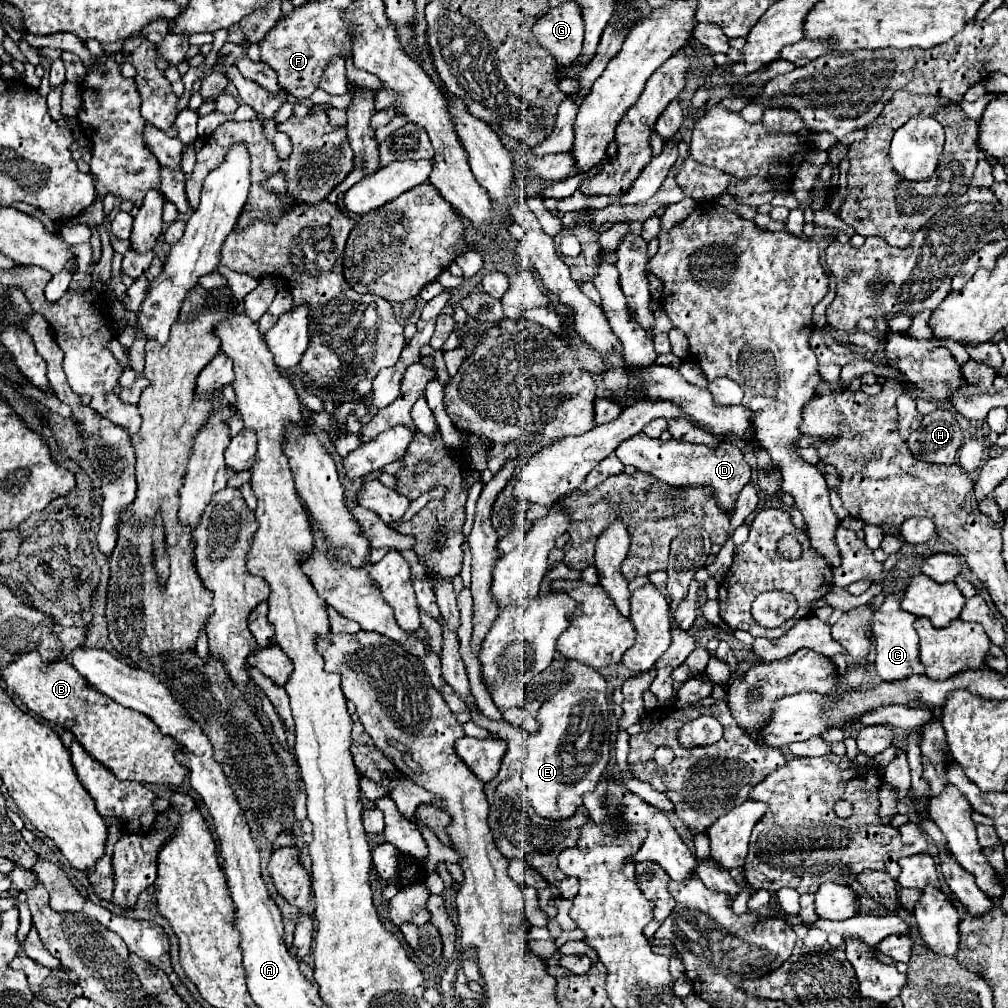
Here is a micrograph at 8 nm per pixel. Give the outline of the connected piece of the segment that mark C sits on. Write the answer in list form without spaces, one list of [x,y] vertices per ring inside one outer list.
[[[890,594],[872,616],[874,646],[876,646],[874,666],[884,682],[906,680],[912,674],[918,674],[918,676],[924,674],[924,666],[918,660],[918,634],[912,626],[914,620],[916,620],[916,616],[912,616],[900,608],[900,594]]]

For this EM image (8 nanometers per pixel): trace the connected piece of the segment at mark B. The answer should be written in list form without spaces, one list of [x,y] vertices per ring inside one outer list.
[[[28,652],[8,664],[2,670],[2,678],[24,706],[44,720],[72,732],[82,748],[118,780],[178,786],[188,776],[188,770],[176,760],[180,746],[172,736],[162,736],[160,728],[148,720],[148,716],[128,710],[102,696],[102,692],[86,686],[84,678],[66,660],[48,666],[40,660],[38,652]]]

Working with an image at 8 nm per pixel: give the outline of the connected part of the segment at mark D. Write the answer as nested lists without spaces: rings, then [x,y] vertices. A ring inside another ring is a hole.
[[[640,432],[640,434],[624,440],[614,450],[614,454],[622,464],[630,464],[636,470],[648,472],[662,482],[668,482],[668,484],[674,484],[674,486],[688,486],[690,484],[690,486],[712,488],[720,508],[726,514],[732,514],[738,492],[744,488],[744,484],[750,482],[750,474],[752,474],[750,464],[744,460],[742,452],[730,442],[722,442],[720,448],[714,450],[714,448],[708,448],[708,446],[702,446],[702,444],[696,446],[696,444],[688,444],[688,442],[678,442],[674,438],[668,440],[668,442],[662,442],[662,440],[648,438]]]

